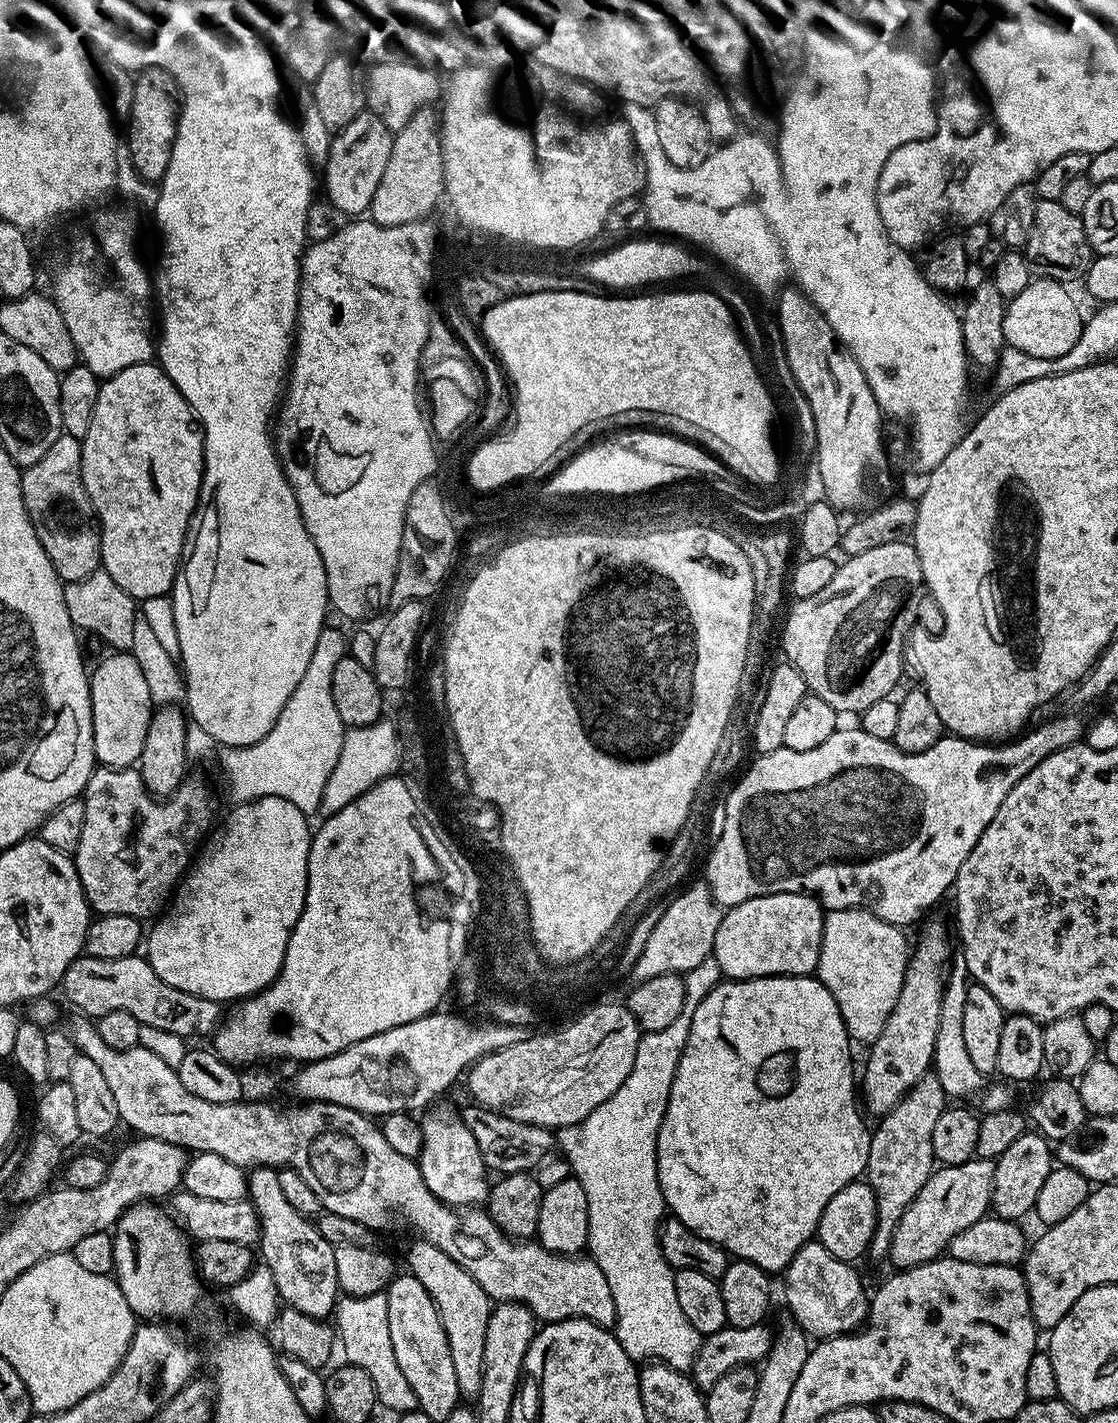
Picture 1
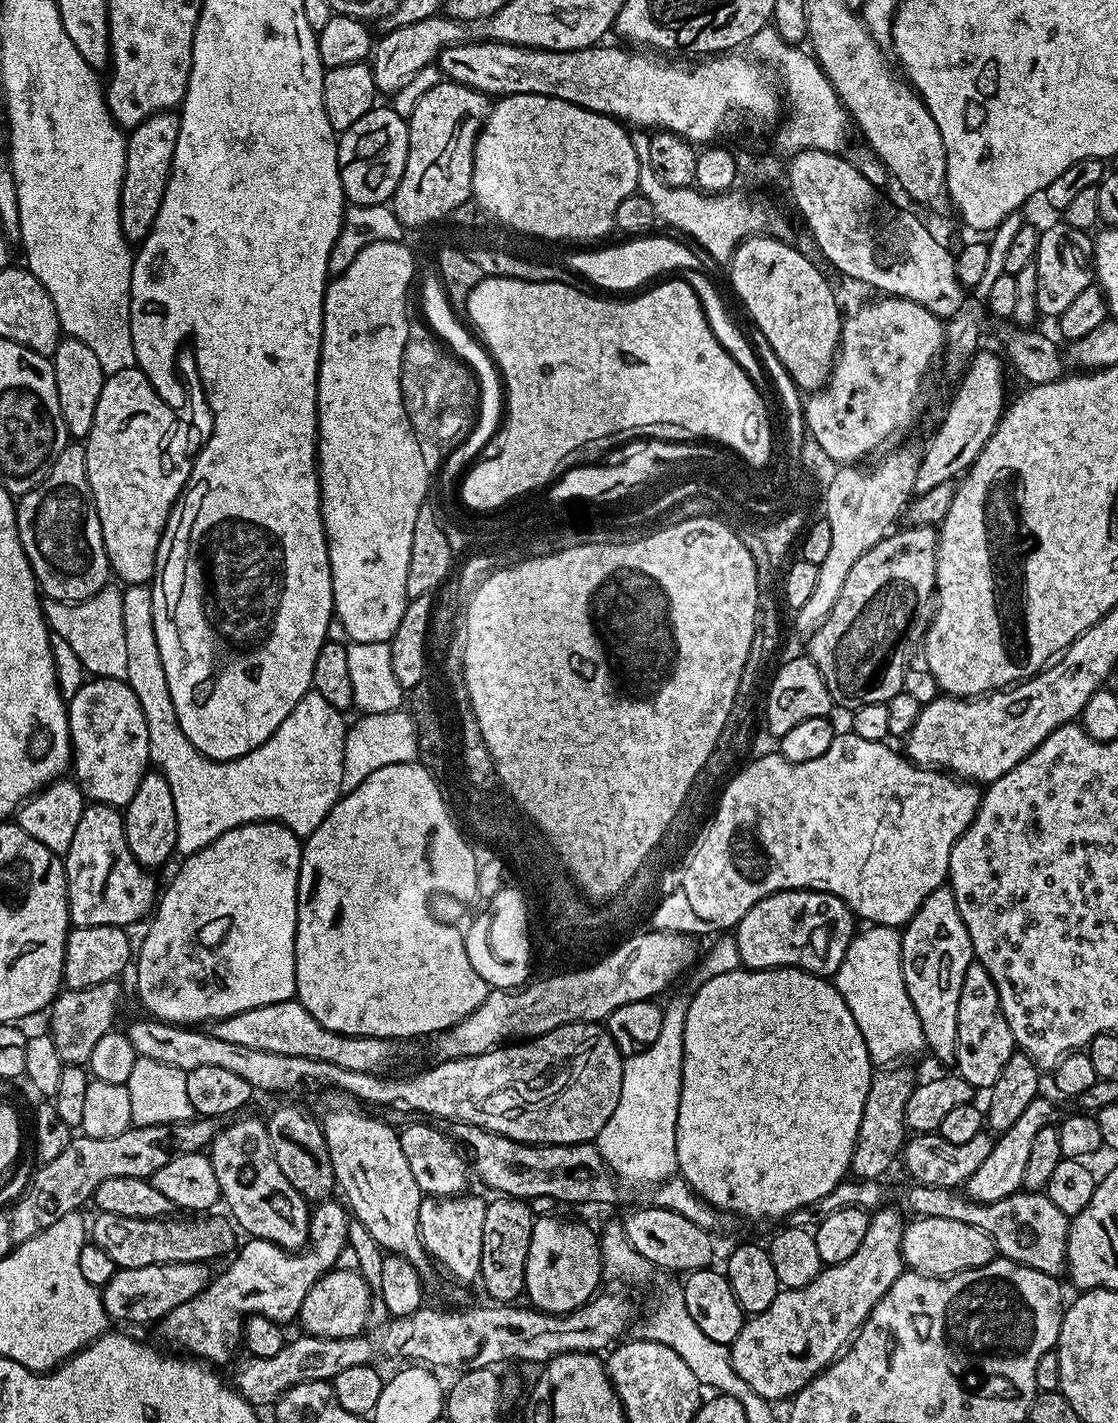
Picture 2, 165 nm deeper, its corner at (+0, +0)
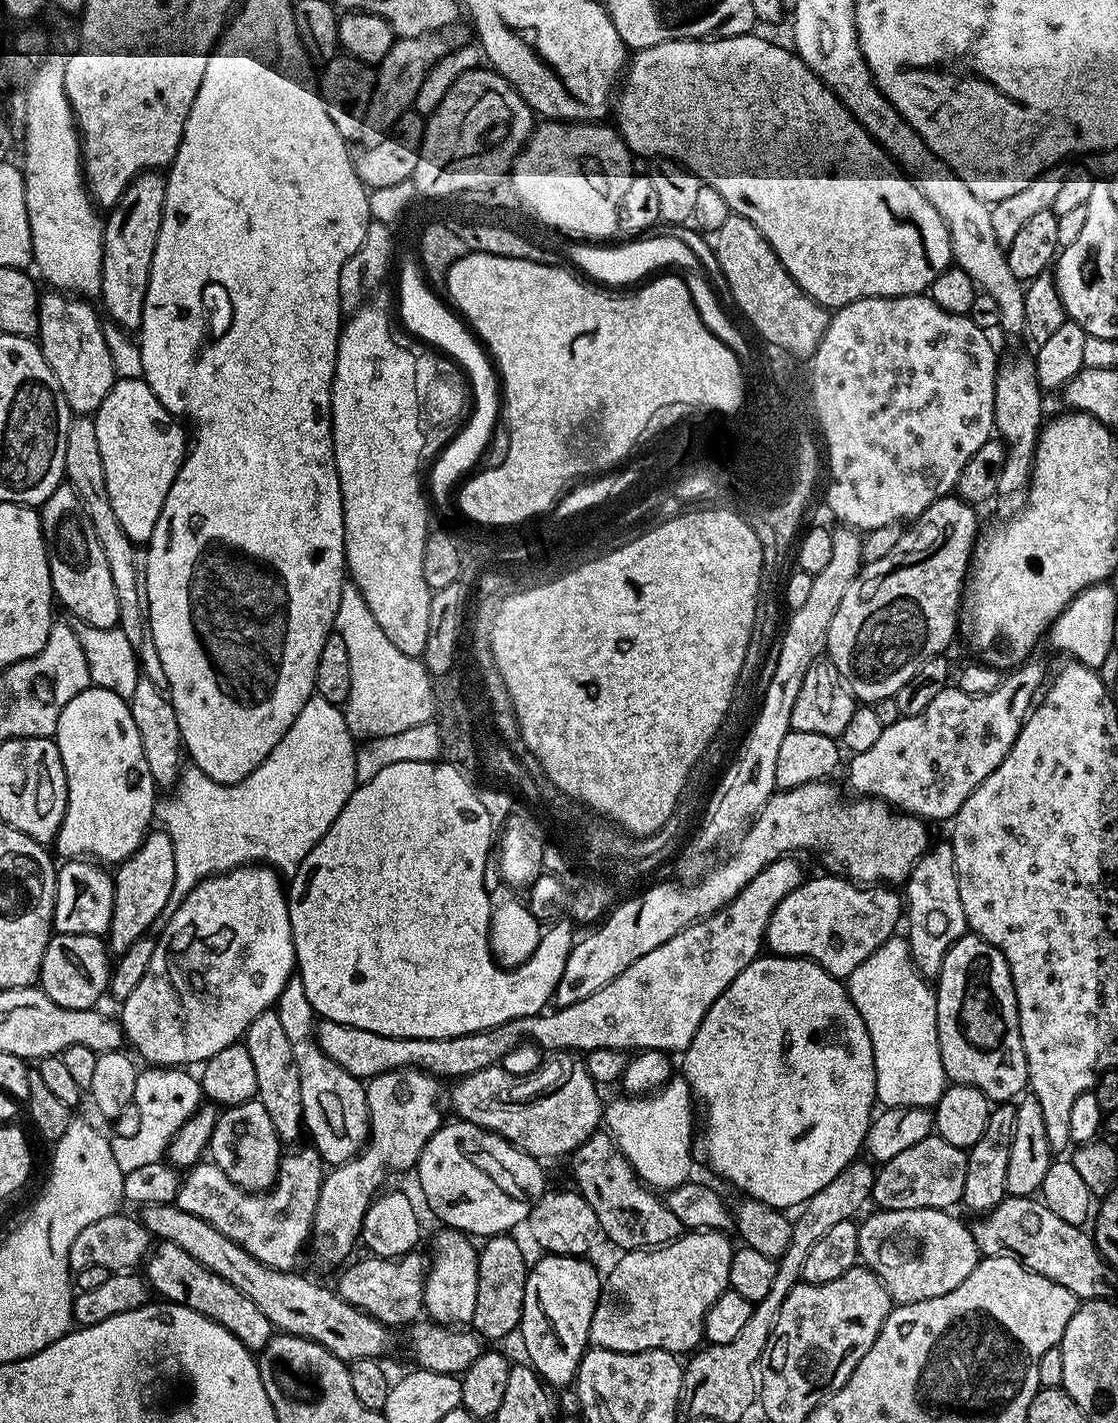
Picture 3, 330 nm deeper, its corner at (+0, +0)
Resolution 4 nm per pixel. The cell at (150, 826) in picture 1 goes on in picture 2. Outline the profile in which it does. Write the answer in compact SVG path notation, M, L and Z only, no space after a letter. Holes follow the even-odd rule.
M89 803L82 814L82 822L78 822L78 830L74 833L74 839L70 842L70 850L63 856L64 873L68 883L68 919L72 928L85 928L86 926L114 926L115 928L127 929L128 924L136 924L140 919L147 917L153 911L154 905L158 900L158 887L156 880L149 869L142 867L130 852L130 846L126 842L124 833L124 817L119 807L110 804Z

